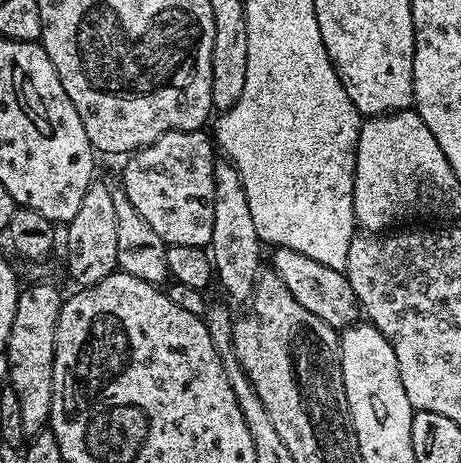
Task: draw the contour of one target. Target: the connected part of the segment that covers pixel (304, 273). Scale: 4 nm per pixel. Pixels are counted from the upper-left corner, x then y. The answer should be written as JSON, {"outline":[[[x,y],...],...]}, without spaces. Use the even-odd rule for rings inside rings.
{"outline":[[[274,247],[272,252],[272,271],[277,272],[279,278],[283,278],[283,286],[287,286],[291,294],[295,294],[295,302],[300,302],[305,309],[311,310],[315,318],[323,318],[323,322],[327,322],[327,326],[332,328],[344,330],[358,323],[359,305],[355,290],[351,290],[351,282],[344,272],[331,270],[331,266],[323,266],[323,262],[315,262],[315,258],[299,254],[299,250]]]}

